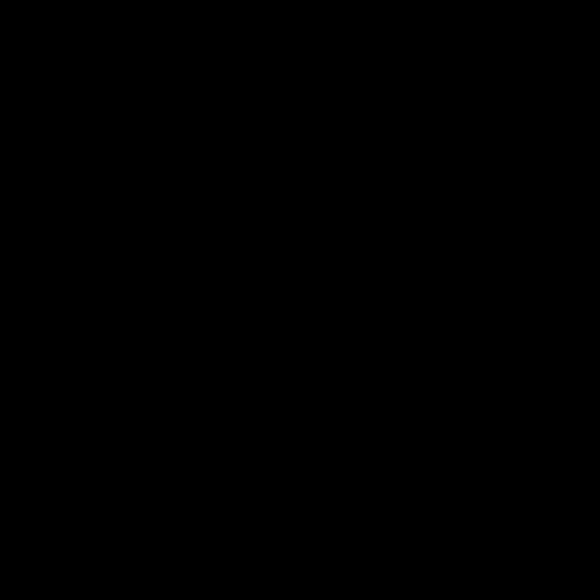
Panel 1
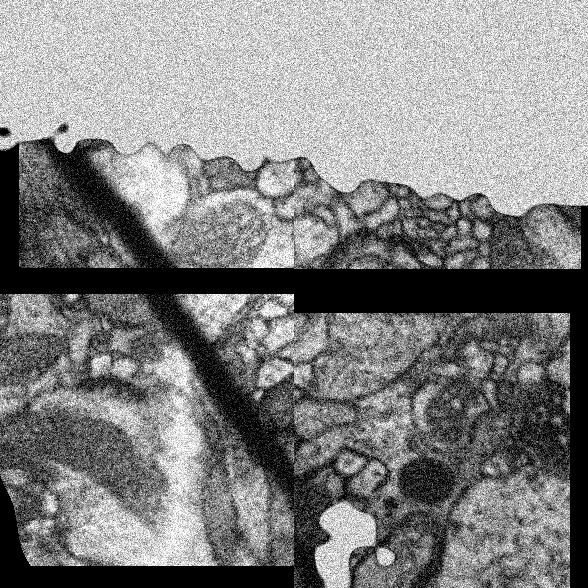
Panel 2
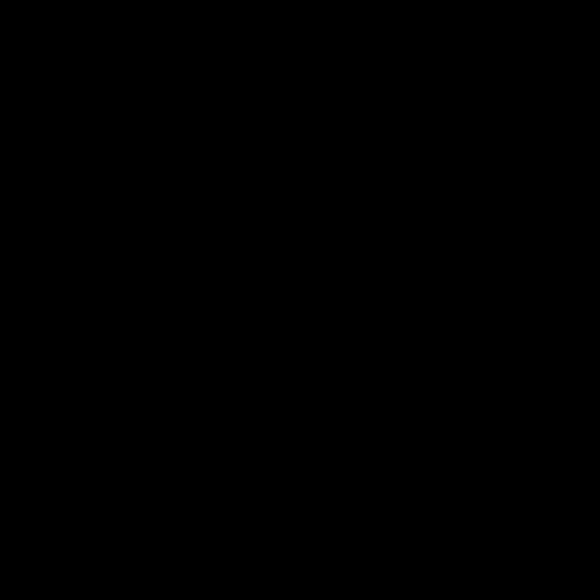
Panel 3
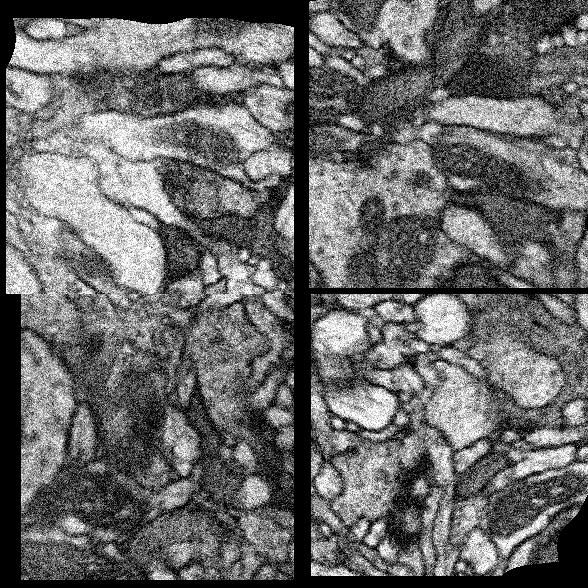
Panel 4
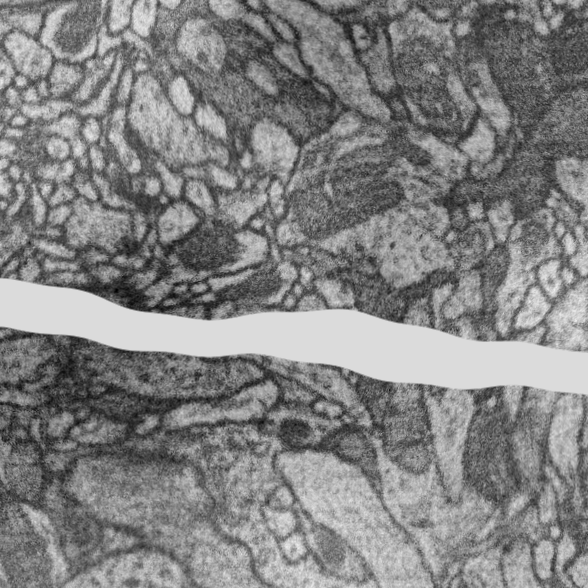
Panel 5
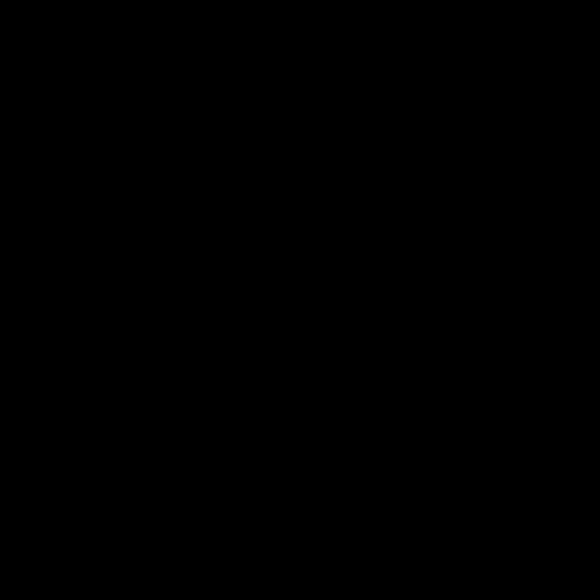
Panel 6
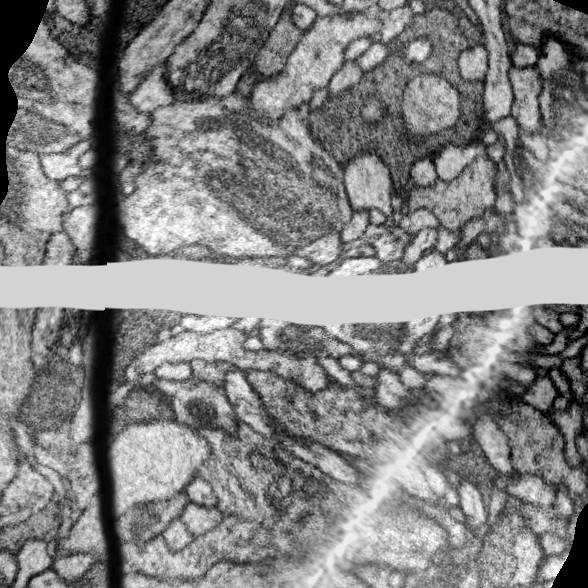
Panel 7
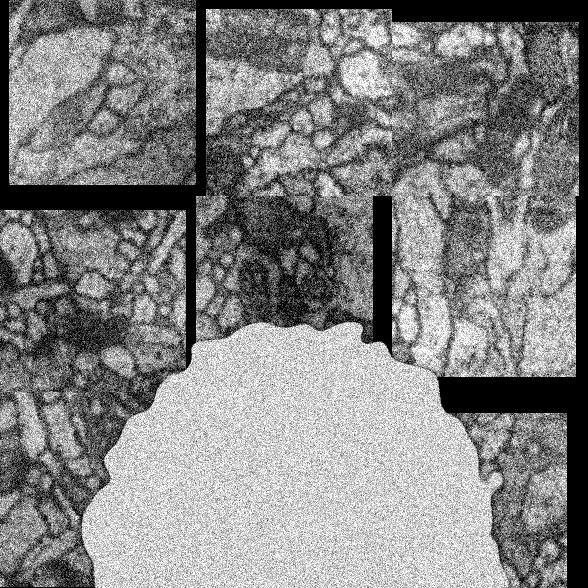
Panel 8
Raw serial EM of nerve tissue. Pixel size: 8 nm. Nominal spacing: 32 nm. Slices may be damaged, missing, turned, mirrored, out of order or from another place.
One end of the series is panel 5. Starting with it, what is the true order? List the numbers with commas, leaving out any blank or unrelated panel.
5, 7, 8, 4, 2

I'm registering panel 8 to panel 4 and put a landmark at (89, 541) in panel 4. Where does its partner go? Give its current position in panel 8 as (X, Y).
(538, 129)

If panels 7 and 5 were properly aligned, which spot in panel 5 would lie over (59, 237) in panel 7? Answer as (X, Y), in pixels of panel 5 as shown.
(537, 331)

